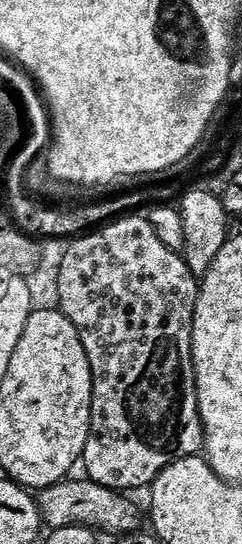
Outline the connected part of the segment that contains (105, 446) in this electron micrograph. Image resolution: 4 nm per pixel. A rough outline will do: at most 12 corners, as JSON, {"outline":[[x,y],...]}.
{"outline":[[125,215],[65,248],[82,458],[151,486],[204,448],[200,281]]}

